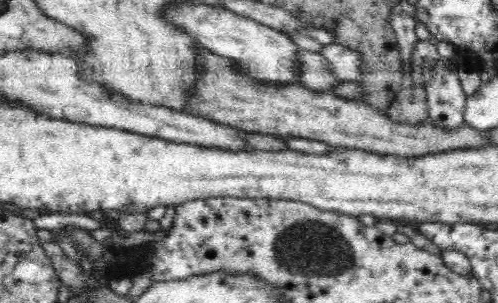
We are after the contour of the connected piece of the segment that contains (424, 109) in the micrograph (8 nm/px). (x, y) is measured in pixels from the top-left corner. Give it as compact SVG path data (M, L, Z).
M413 85L411 88L401 88L386 115L396 122L409 123L410 125L429 121L427 93L423 86Z

